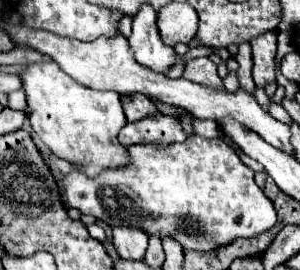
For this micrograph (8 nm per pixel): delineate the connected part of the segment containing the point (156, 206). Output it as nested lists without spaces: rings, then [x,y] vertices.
[[[192,135],[192,137],[188,137],[184,143],[174,143],[174,145],[130,145],[130,147],[126,147],[126,151],[128,151],[128,159],[130,159],[128,165],[124,165],[124,167],[114,167],[114,169],[104,169],[100,175],[96,175],[96,177],[92,177],[92,179],[90,179],[88,175],[84,175],[84,169],[82,169],[82,167],[72,165],[72,171],[62,177],[62,189],[64,189],[64,197],[66,197],[64,205],[66,205],[66,207],[80,209],[80,211],[86,213],[86,215],[94,215],[96,219],[108,223],[110,227],[124,223],[124,225],[142,227],[142,229],[146,229],[148,235],[158,235],[158,237],[170,235],[170,237],[178,239],[184,249],[192,249],[192,251],[212,251],[214,247],[232,243],[232,241],[238,239],[238,237],[254,237],[254,235],[260,235],[260,233],[264,233],[264,231],[268,231],[268,229],[272,229],[272,227],[276,225],[274,205],[272,205],[272,201],[262,193],[262,189],[254,183],[254,171],[252,171],[250,167],[246,167],[246,165],[240,161],[240,157],[236,155],[236,151],[234,151],[230,145],[226,145],[220,137],[208,139],[208,137]]]

